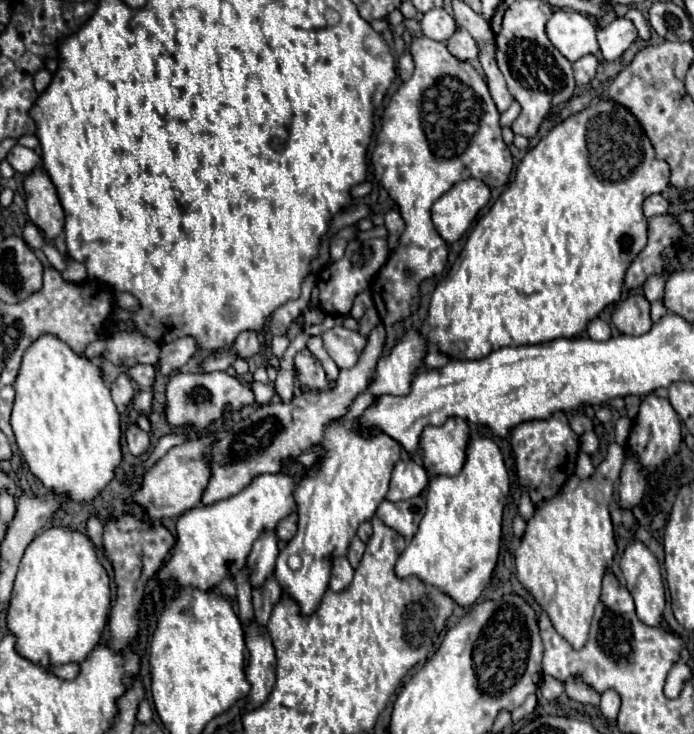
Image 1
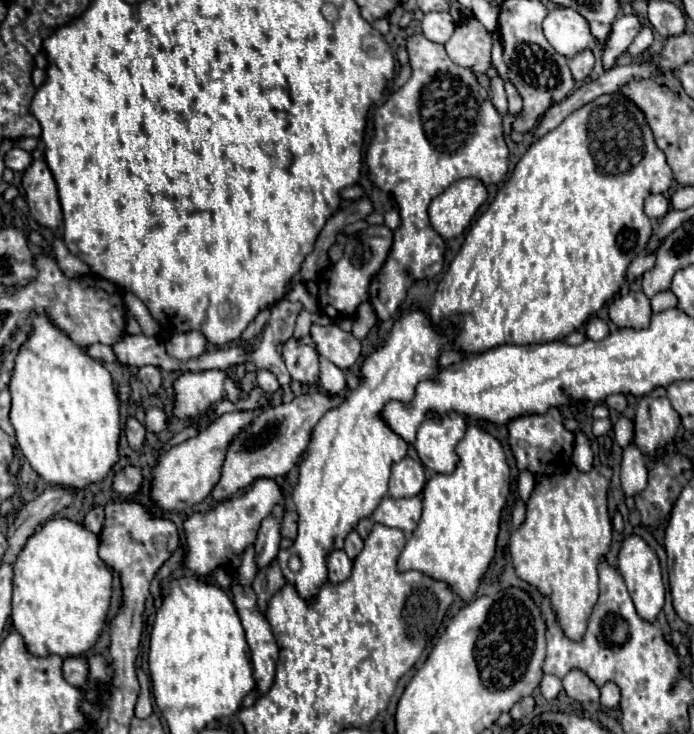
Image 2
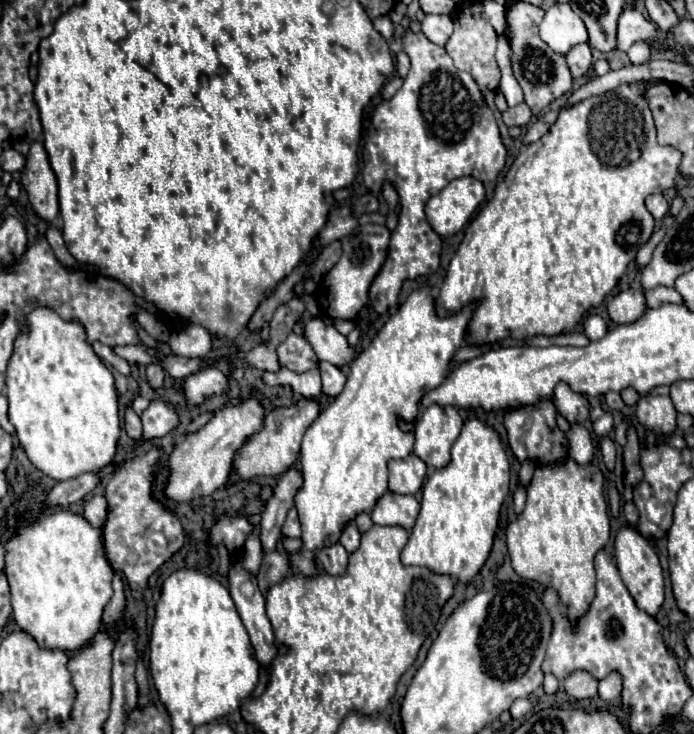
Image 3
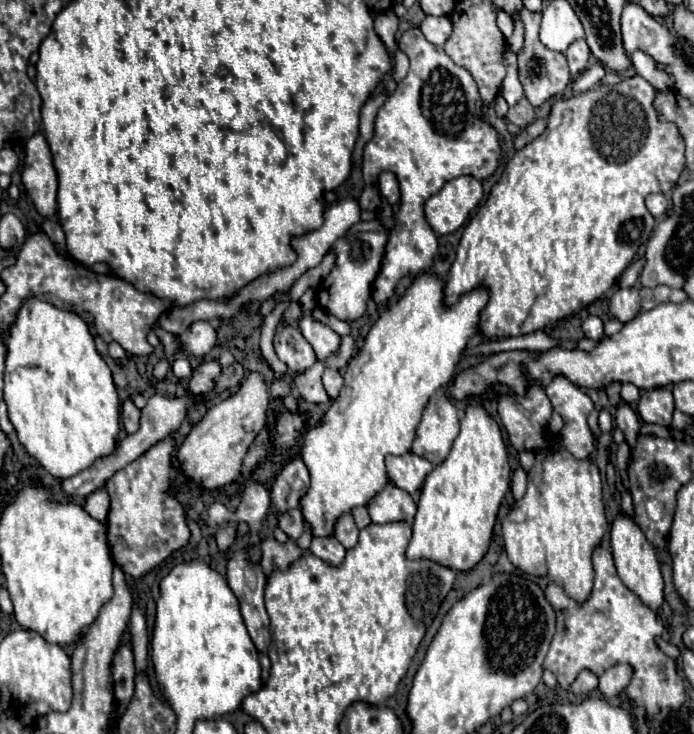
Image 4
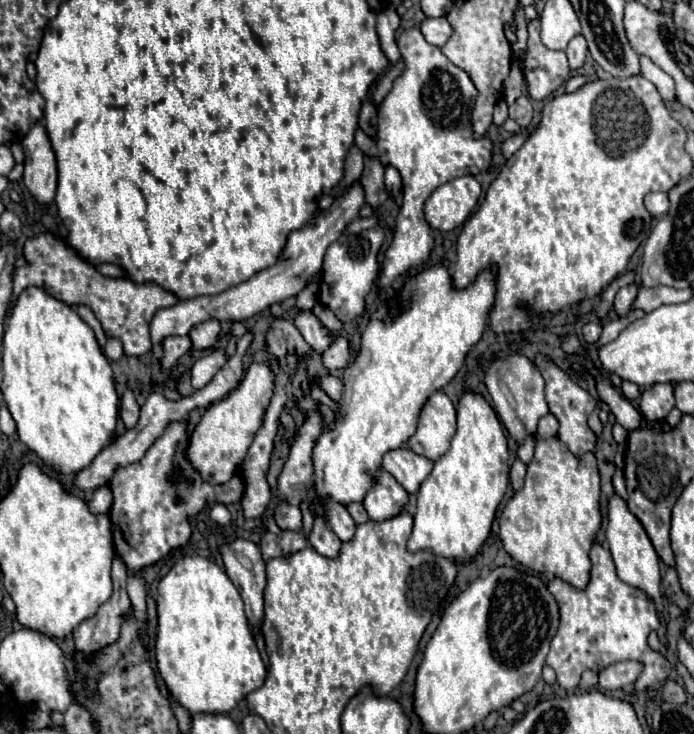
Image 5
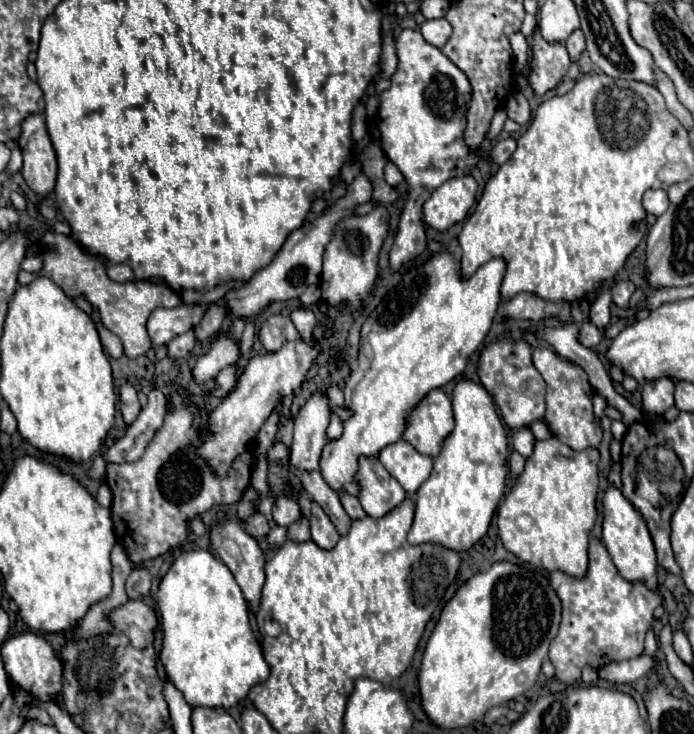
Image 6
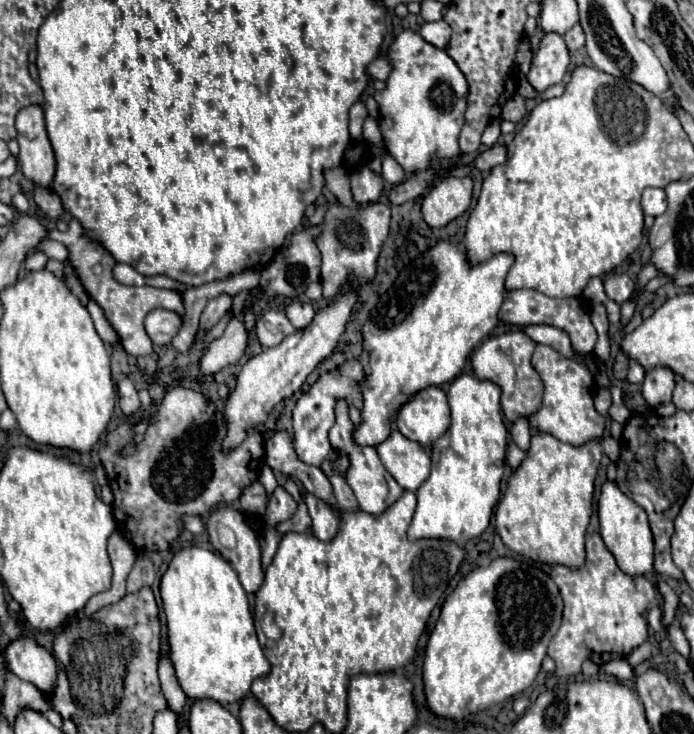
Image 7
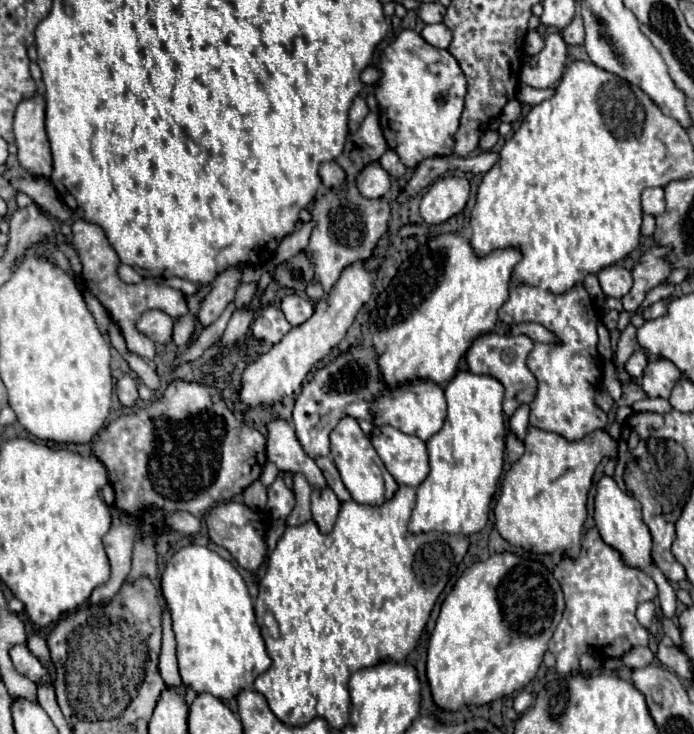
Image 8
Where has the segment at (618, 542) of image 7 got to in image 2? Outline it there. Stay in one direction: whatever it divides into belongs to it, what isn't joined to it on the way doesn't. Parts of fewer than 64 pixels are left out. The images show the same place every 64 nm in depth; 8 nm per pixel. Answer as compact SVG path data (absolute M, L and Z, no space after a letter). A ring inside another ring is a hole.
M640 536L626 538L620 548L620 554L618 554L618 570L622 572L622 578L626 582L626 588L634 600L638 614L646 622L654 622L664 606L664 592L666 592L664 582L662 582L660 562L658 562L658 556L654 554L654 550Z

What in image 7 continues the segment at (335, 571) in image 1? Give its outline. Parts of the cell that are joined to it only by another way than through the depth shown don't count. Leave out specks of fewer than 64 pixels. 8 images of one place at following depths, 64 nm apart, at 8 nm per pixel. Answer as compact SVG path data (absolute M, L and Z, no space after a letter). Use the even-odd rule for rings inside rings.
M306 494L304 500L312 518L312 534L322 542L330 542L338 534L340 520L332 512L332 508L324 504L324 500L316 500L316 496L312 494Z

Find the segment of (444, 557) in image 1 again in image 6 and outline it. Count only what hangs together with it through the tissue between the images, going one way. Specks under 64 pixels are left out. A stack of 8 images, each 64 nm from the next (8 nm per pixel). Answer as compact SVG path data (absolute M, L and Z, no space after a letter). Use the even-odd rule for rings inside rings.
M462 380L454 388L452 398L456 428L446 438L442 452L434 458L434 470L430 478L418 488L418 500L416 500L416 514L414 524L408 532L408 542L412 546L424 544L436 544L446 550L454 552L468 552L474 548L478 540L482 540L488 532L488 526L492 522L494 510L504 496L506 488L506 474L508 474L508 438L506 430L502 426L502 420L496 412L496 404L492 396L486 392L484 386L478 386L470 380Z

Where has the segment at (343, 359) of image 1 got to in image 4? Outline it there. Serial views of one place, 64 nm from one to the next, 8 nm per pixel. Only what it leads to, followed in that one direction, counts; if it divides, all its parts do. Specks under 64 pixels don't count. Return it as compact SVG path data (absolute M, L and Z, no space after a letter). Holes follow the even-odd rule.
M304 316L300 320L300 330L302 330L304 338L310 342L310 346L314 348L320 362L334 356L342 344L342 338L330 326L318 322L312 316Z

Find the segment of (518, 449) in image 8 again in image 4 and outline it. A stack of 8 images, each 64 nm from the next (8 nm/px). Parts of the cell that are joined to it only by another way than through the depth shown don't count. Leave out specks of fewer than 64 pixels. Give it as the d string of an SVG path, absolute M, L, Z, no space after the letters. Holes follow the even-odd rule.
M518 468L512 476L512 494L514 494L514 500L520 500L526 494L526 474L522 468Z

